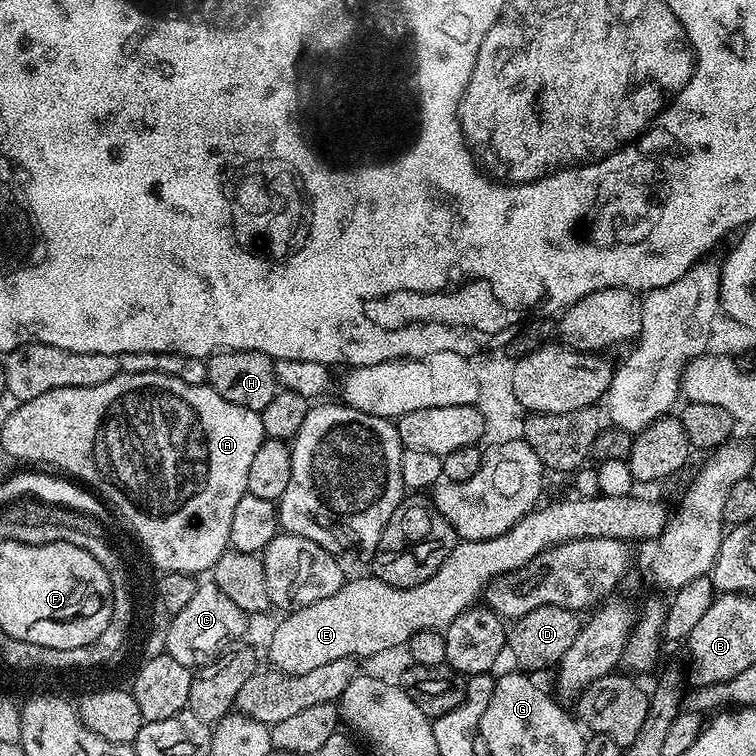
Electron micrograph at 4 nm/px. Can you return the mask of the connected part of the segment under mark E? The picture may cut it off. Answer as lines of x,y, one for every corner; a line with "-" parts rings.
601,494
594,496
585,496
583,498
571,498
572,500
562,500
554,504
545,503
543,506
537,507
531,512
527,512
521,520
517,522
510,530
506,530
498,538
490,538
489,540
460,540
456,548
446,558
446,562
442,562
442,566
438,566
438,570
434,574
430,574
430,578
426,578
426,582
422,582
413,588
395,588
386,582
382,582
376,575
367,574
368,576
360,576
357,580
352,578
345,579
344,584
338,590
338,594
330,594
330,598
322,598
322,602
314,602
310,606
306,606
297,612
287,613
283,617
284,621
277,626
272,632
272,637
268,640
268,660
273,669
277,673
285,676
297,676
298,674
306,674
310,670
314,670
314,666
326,666
326,662
338,662
340,658
361,658
360,656
376,656
379,652
388,652
391,648
407,645
408,639
415,632
434,632
443,630
450,626
450,622
454,622
454,618
458,618
458,614
462,614
467,608
473,607
477,603
476,600
485,595
486,589
492,581
497,580
500,576
507,576
510,572
517,572
519,568
524,568
532,559
540,553
545,552
548,548
554,548
557,544
565,544
571,540
593,540
594,538
614,538
615,540
627,540
635,542
635,540
655,541
664,529
668,527
670,512
667,512
662,505
656,500
648,500
649,498
637,498
635,495
622,497
608,497

